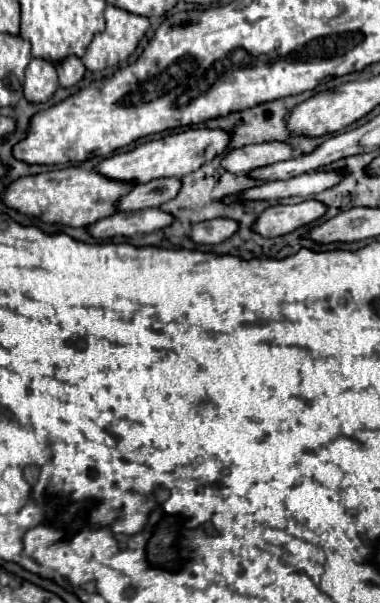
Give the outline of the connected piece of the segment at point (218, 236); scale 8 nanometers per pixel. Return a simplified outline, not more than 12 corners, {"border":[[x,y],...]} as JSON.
{"border":[[215,218],[193,224],[189,238],[219,244],[237,232],[237,222]]}

